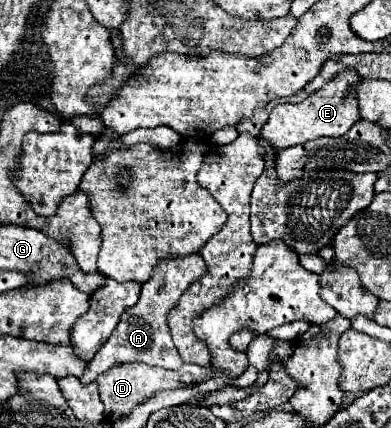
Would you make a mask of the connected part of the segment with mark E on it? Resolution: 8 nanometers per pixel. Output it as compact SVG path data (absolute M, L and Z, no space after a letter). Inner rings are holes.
M349 68L343 74L337 74L321 90L317 90L315 94L311 94L303 102L299 102L299 104L277 104L273 108L267 124L263 126L261 136L265 140L269 140L277 150L279 148L297 146L299 142L315 140L315 138L321 138L321 136L333 136L333 138L343 136L359 120L357 100L345 96L345 92L349 90L349 86L357 84L359 80L361 80L359 74Z

